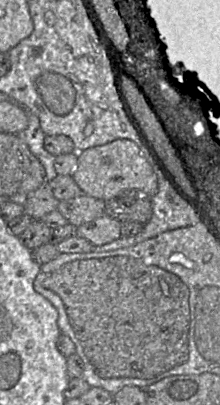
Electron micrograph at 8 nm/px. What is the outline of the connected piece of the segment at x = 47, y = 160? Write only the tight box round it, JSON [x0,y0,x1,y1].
[17,113,57,181]

